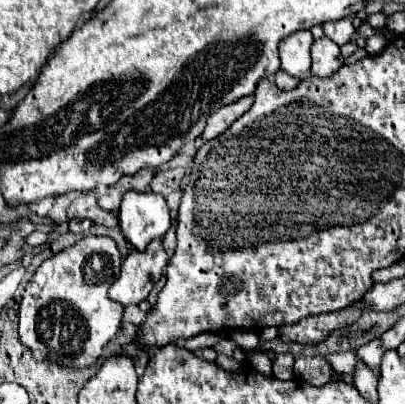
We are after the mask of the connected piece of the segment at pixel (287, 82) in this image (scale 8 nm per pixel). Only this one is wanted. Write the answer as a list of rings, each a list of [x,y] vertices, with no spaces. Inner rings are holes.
[[[279,71],[279,73],[275,73],[275,83],[277,83],[279,89],[293,89],[293,87],[299,83],[299,79],[291,77],[291,75],[285,73],[285,71]]]

